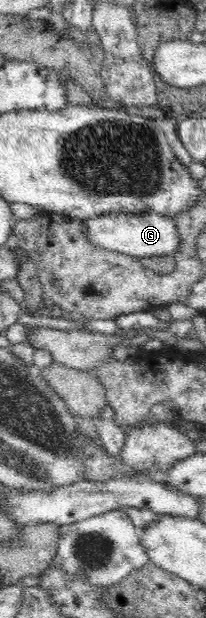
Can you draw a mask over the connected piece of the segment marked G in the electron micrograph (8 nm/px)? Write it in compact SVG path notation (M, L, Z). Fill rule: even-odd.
M109 212L101 214L85 220L85 231L83 233L98 248L140 258L164 255L174 256L178 244L180 244L178 228L171 217L154 213Z

